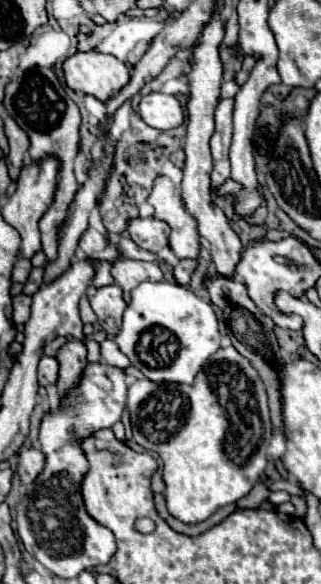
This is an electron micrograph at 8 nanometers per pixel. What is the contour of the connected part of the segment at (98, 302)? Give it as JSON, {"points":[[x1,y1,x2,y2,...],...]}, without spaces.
{"points":[[103,286,97,290,97,294,91,298,91,308,95,310,101,328,109,334,115,336,121,328,121,316,127,308,123,300,123,292,119,286]]}

